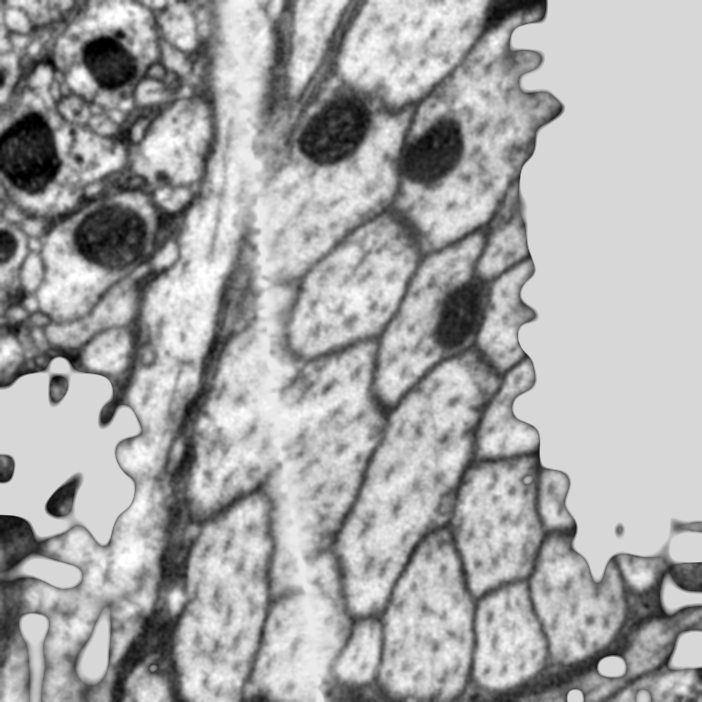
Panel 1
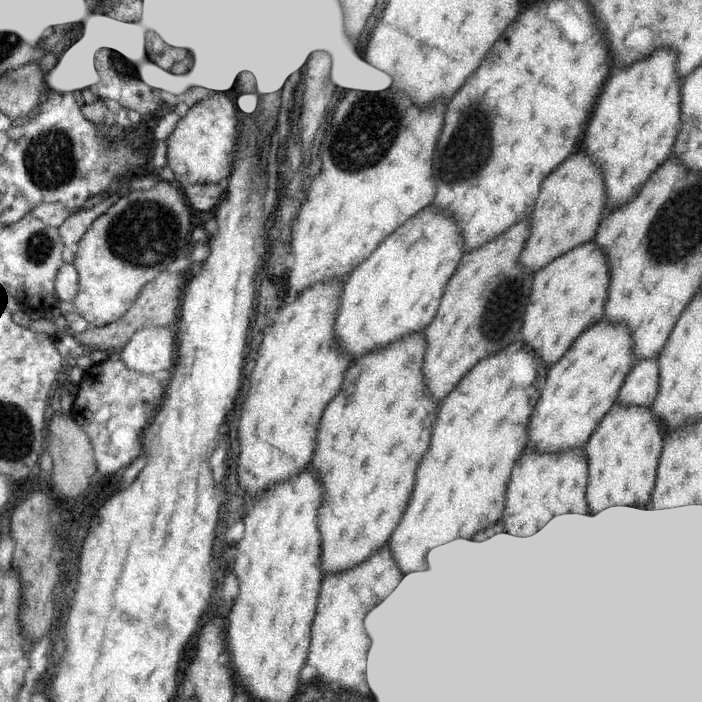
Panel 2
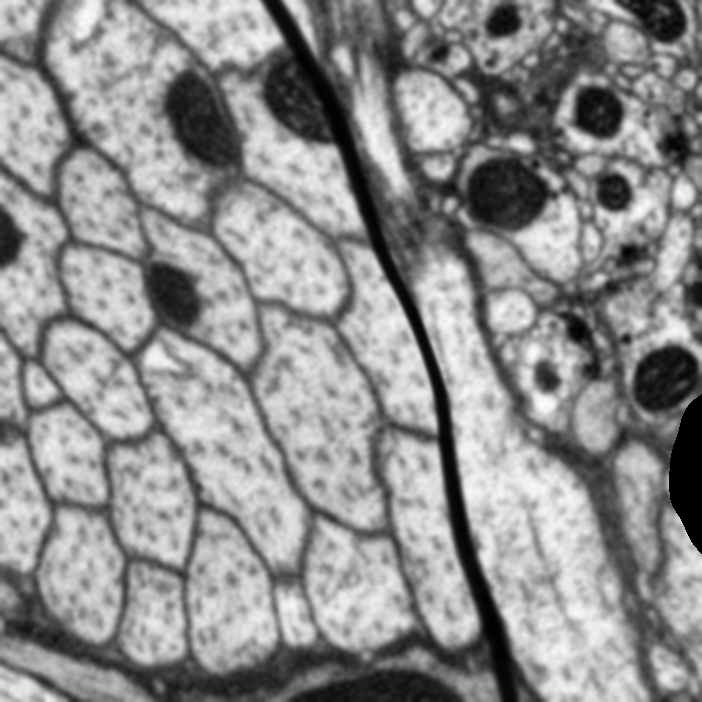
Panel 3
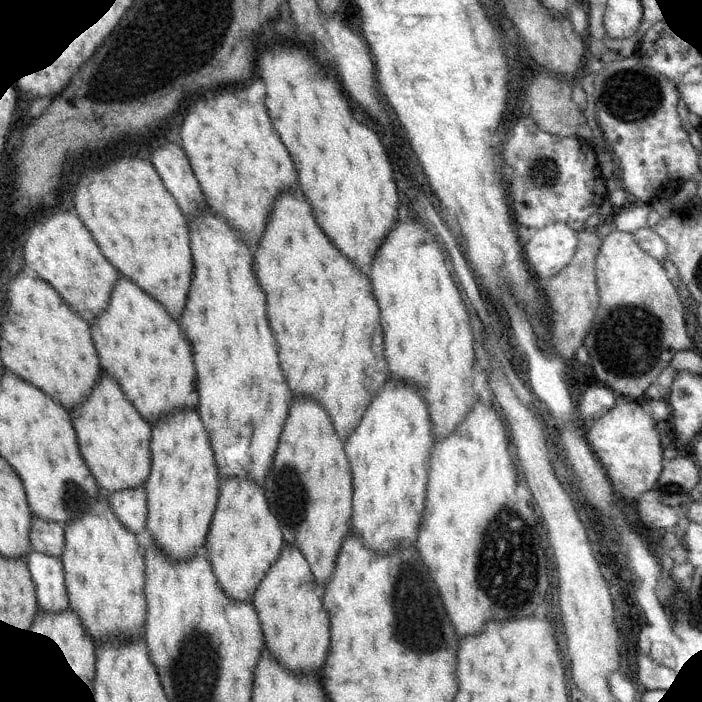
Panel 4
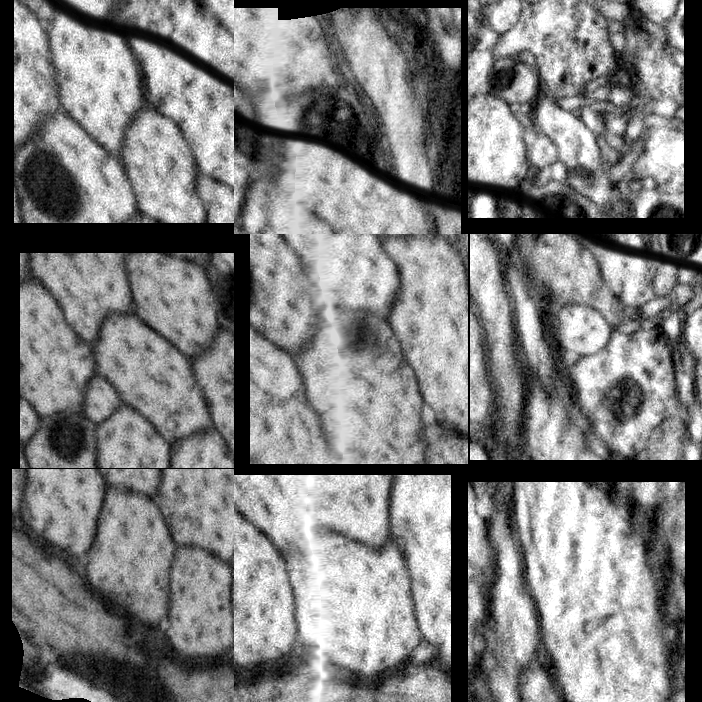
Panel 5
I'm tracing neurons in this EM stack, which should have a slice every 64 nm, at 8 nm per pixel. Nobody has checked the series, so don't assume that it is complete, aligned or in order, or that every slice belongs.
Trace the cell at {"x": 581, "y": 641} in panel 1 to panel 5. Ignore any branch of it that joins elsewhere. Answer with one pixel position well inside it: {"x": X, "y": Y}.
{"x": 131, "y": 559}

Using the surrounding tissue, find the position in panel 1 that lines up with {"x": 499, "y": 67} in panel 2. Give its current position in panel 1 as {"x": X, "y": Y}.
{"x": 475, "y": 66}

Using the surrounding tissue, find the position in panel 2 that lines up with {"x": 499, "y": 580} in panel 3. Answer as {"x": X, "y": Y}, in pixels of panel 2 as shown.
{"x": 180, "y": 613}

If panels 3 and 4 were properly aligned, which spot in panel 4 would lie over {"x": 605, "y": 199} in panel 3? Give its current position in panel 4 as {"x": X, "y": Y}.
{"x": 698, "y": 271}

